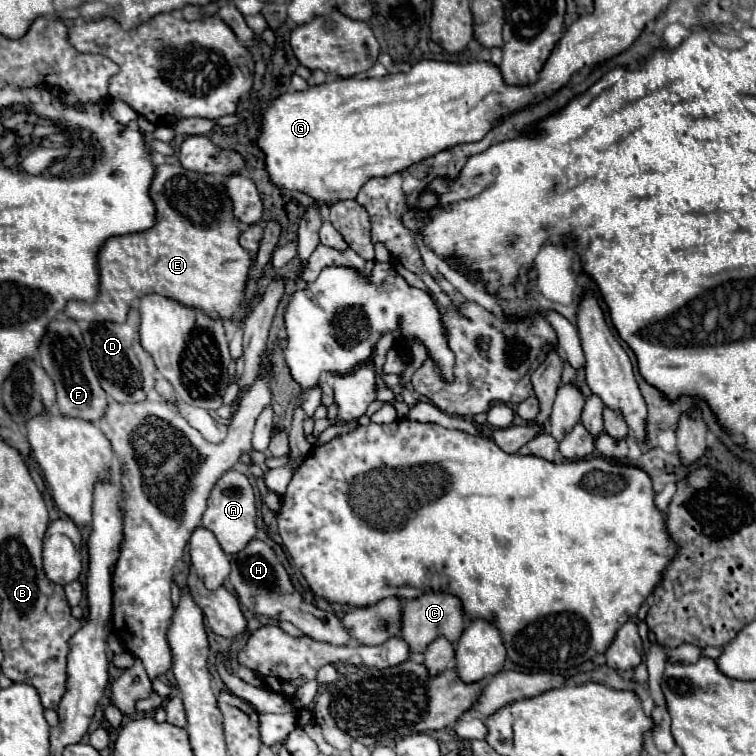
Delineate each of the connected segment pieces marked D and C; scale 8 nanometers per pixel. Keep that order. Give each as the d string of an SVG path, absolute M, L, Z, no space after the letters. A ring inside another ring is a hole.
M130 308L128 320L124 324L102 322L92 324L88 332L84 332L84 342L88 346L94 372L100 380L100 386L108 394L110 400L126 404L126 402L144 402L156 384L156 364L152 356L140 344L140 314L138 308Z
M424 592L420 598L412 598L404 602L404 630L402 638L410 644L412 652L424 652L426 646L436 636L446 636L450 642L456 642L464 630L464 606L458 596L446 592Z

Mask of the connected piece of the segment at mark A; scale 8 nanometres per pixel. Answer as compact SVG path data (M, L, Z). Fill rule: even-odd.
M226 470L208 496L202 524L212 530L226 554L240 552L256 536L256 498L248 478L238 470Z

